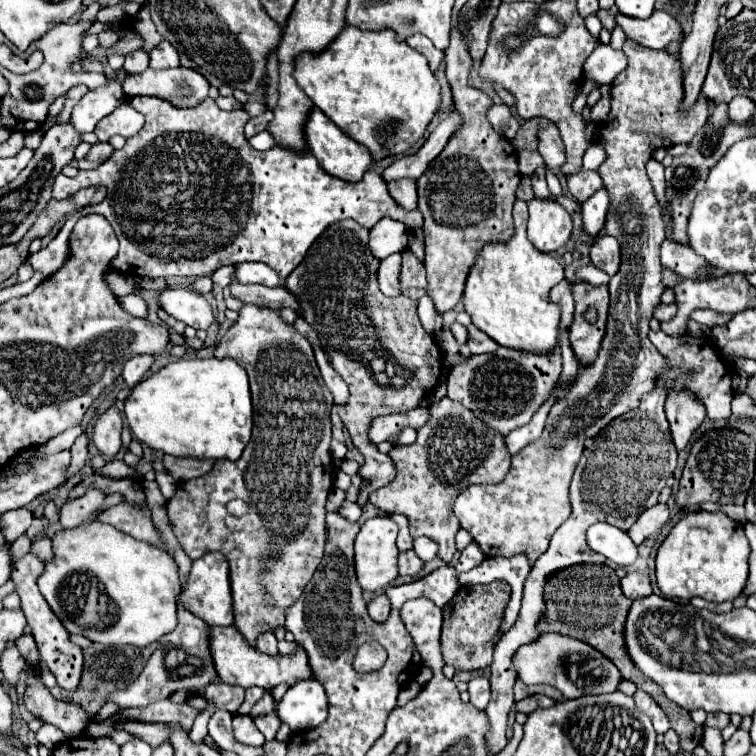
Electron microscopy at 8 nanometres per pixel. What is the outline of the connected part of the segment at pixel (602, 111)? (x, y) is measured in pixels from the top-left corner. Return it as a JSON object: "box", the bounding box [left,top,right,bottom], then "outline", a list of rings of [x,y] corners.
{"box":[592,84,610,122],"outline":[[[602,84],[600,86],[600,94],[602,98],[596,102],[596,106],[592,106],[592,120],[600,122],[602,118],[606,118],[610,114],[610,84]]]}

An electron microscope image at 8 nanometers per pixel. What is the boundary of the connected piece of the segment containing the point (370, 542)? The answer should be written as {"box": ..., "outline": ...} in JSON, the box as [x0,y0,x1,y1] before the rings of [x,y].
{"box":[354,516,398,592],"outline":[[[376,516],[376,518],[370,518],[362,524],[362,528],[354,540],[356,578],[358,578],[358,584],[362,590],[368,590],[368,592],[386,590],[390,586],[390,582],[398,576],[396,534],[398,534],[398,526],[392,520],[388,520],[386,516]]]}

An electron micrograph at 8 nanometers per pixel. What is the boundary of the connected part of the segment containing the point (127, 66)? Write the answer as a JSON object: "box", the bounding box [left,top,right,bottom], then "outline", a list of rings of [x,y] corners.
{"box":[124,50,148,74],"outline":[[[136,50],[136,52],[128,54],[126,60],[124,60],[124,70],[128,74],[140,74],[146,68],[148,68],[148,54],[142,52],[142,50]]]}

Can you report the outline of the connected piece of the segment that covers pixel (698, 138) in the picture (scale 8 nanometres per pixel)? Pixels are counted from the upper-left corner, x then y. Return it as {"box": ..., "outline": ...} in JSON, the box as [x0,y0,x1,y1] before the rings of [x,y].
{"box":[666,104,750,242],"outline":[[[726,104],[716,106],[714,114],[708,118],[708,122],[700,128],[700,132],[690,142],[690,150],[684,156],[674,158],[674,162],[666,168],[666,204],[670,204],[670,230],[676,242],[688,242],[686,236],[686,224],[690,218],[690,208],[694,204],[694,198],[698,192],[706,186],[706,176],[710,168],[726,154],[726,150],[736,144],[738,140],[748,136],[750,126],[748,124],[736,124],[728,120]]]}

